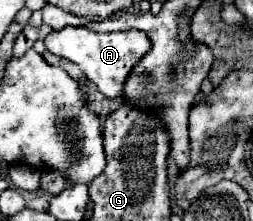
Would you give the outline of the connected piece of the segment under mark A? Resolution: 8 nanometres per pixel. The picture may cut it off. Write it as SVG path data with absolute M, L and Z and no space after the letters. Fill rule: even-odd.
M64 26L62 30L54 30L54 32L50 32L46 36L44 44L52 54L58 54L58 56L62 56L66 60L76 62L84 70L88 80L92 80L98 86L98 90L108 98L122 96L124 80L126 80L128 72L134 68L134 64L150 48L148 36L144 32L140 32L140 30L124 30L124 32L100 34L100 32L94 32L94 30L86 28L86 26Z

